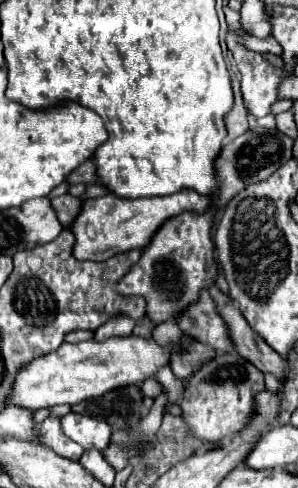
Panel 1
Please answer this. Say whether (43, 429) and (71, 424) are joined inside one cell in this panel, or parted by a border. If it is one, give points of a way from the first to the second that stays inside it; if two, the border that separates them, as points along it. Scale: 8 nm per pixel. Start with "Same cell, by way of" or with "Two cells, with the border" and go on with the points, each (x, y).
Two cells, with the border (60, 419), (61, 432), (64, 432), (64, 435), (69, 440), (81, 445), (81, 448), (85, 450)

